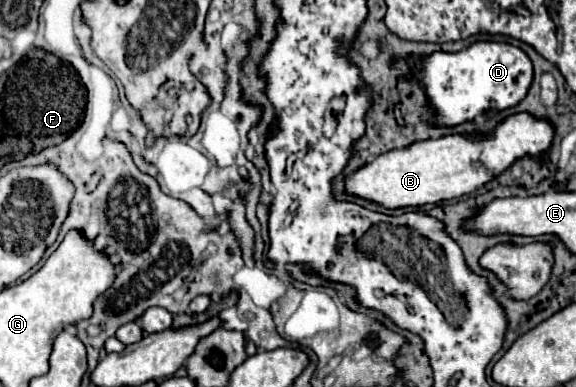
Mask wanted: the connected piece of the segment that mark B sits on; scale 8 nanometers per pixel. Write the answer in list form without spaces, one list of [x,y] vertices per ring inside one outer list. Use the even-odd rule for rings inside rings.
[[[517,113],[497,125],[491,137],[477,135],[469,139],[463,135],[447,135],[383,153],[345,177],[345,193],[367,199],[385,209],[433,205],[473,193],[523,155],[541,157],[551,141],[553,125],[549,121],[533,119],[529,113]]]

